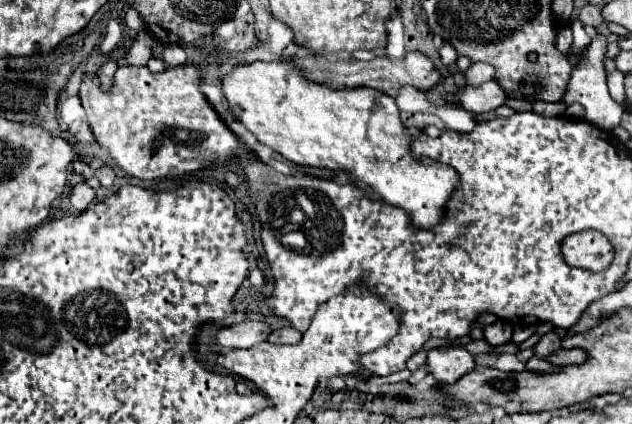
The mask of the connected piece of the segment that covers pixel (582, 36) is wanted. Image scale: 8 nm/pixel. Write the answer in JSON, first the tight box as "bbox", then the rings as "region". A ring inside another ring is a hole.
{"bbox":[569,19,589,63],"region":[[[573,19],[571,29],[573,29],[573,47],[571,47],[571,53],[569,53],[569,61],[573,63],[573,55],[577,55],[577,51],[581,51],[581,47],[589,45],[589,35],[587,35],[581,19]]]}

